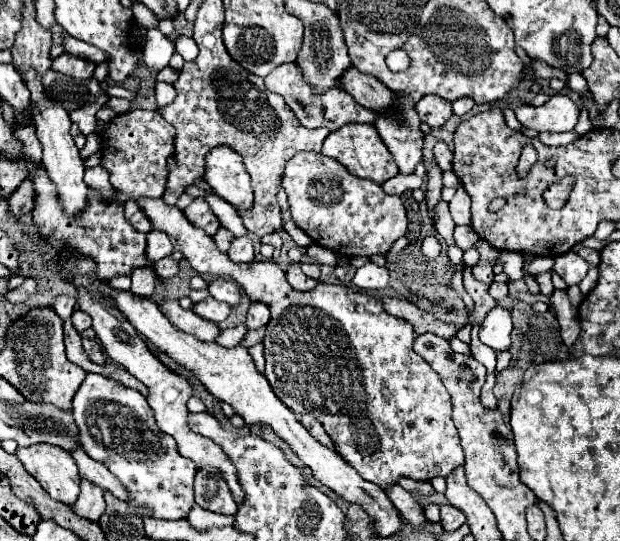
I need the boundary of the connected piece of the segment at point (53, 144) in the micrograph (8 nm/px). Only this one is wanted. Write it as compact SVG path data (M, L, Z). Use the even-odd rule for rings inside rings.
M29 71L27 77L25 77L25 85L29 87L31 91L31 101L35 105L35 111L33 111L33 123L37 127L37 137L43 145L43 165L45 165L45 171L49 173L51 181L55 183L57 187L57 195L59 195L59 203L65 211L65 215L79 215L83 213L87 207L89 207L89 199L87 199L87 193L89 193L89 187L85 185L83 181L83 173L85 173L85 165L83 165L83 159L79 155L79 149L75 147L75 141L69 133L71 129L71 119L69 119L69 113L59 107L57 103L51 103L45 93L43 93L43 85L41 85L41 79L35 75L35 71Z

